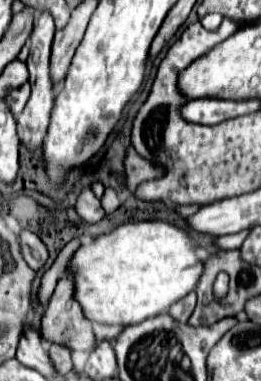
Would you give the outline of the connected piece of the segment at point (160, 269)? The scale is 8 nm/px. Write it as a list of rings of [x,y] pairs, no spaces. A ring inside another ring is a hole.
[[[154,220],[154,222],[128,222],[128,224],[122,224],[118,226],[116,230],[112,230],[110,234],[102,234],[98,238],[94,238],[90,244],[84,244],[80,246],[70,262],[68,262],[68,272],[72,274],[74,278],[74,300],[82,306],[82,312],[84,312],[84,318],[86,320],[94,320],[94,322],[100,322],[100,324],[120,324],[120,326],[130,326],[130,324],[138,324],[142,320],[146,320],[148,316],[156,316],[158,312],[168,312],[168,308],[180,300],[182,296],[186,296],[186,292],[192,292],[196,290],[196,282],[202,274],[202,258],[196,256],[196,242],[190,238],[190,232],[188,230],[182,230],[182,228],[176,228],[168,222],[160,222],[160,220]]]

